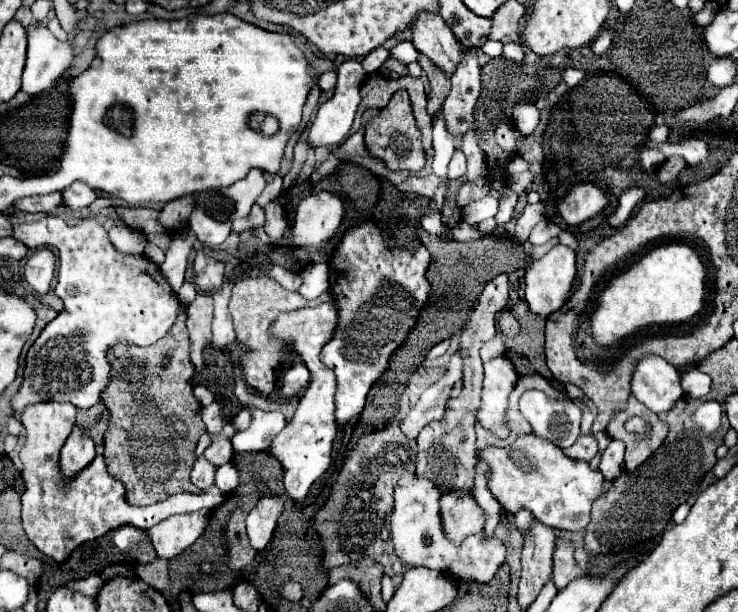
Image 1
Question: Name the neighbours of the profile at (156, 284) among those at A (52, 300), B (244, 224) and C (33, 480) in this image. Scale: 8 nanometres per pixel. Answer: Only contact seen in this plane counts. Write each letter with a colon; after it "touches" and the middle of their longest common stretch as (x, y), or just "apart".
A: touches (61, 300)
B: apart
C: touches (47, 401)

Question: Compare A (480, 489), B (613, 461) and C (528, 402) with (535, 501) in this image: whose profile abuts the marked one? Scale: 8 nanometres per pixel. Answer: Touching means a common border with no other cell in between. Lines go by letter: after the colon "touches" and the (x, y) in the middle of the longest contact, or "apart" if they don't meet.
A: touches (488, 486)
B: touches (602, 476)
C: touches (547, 440)

